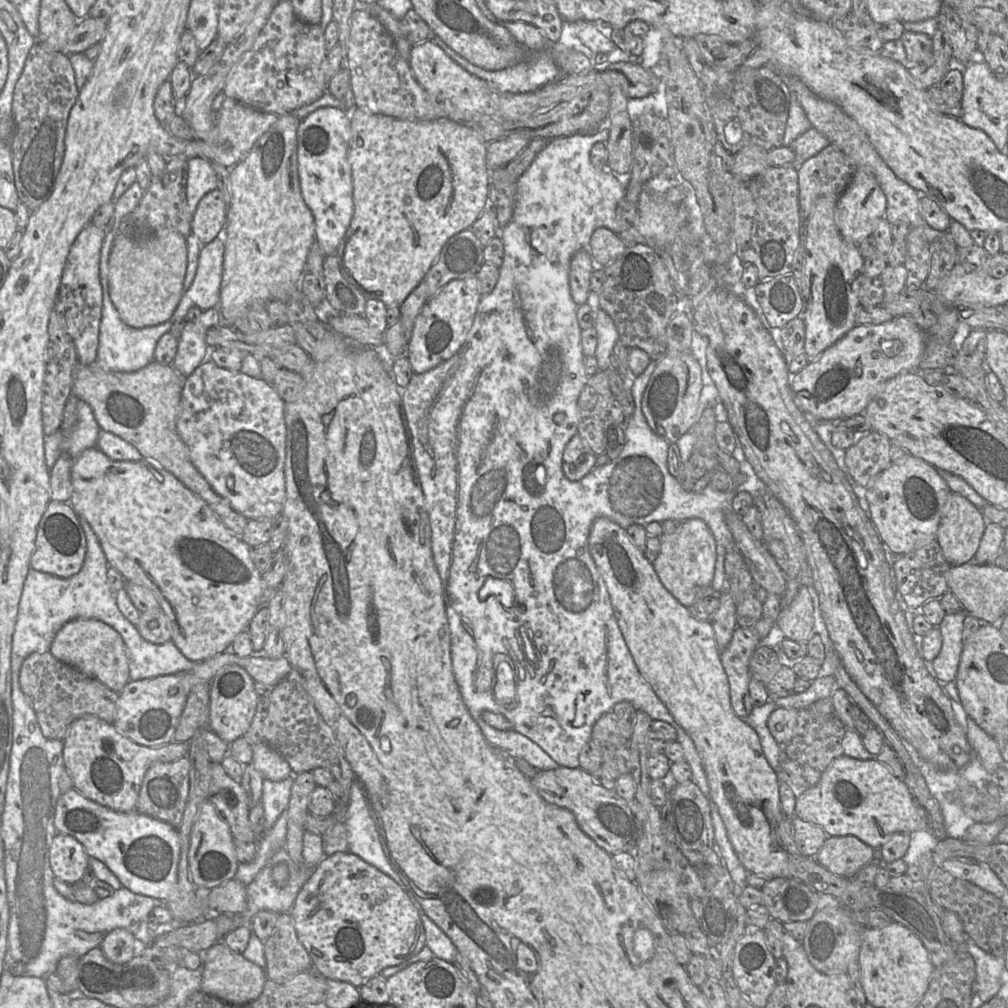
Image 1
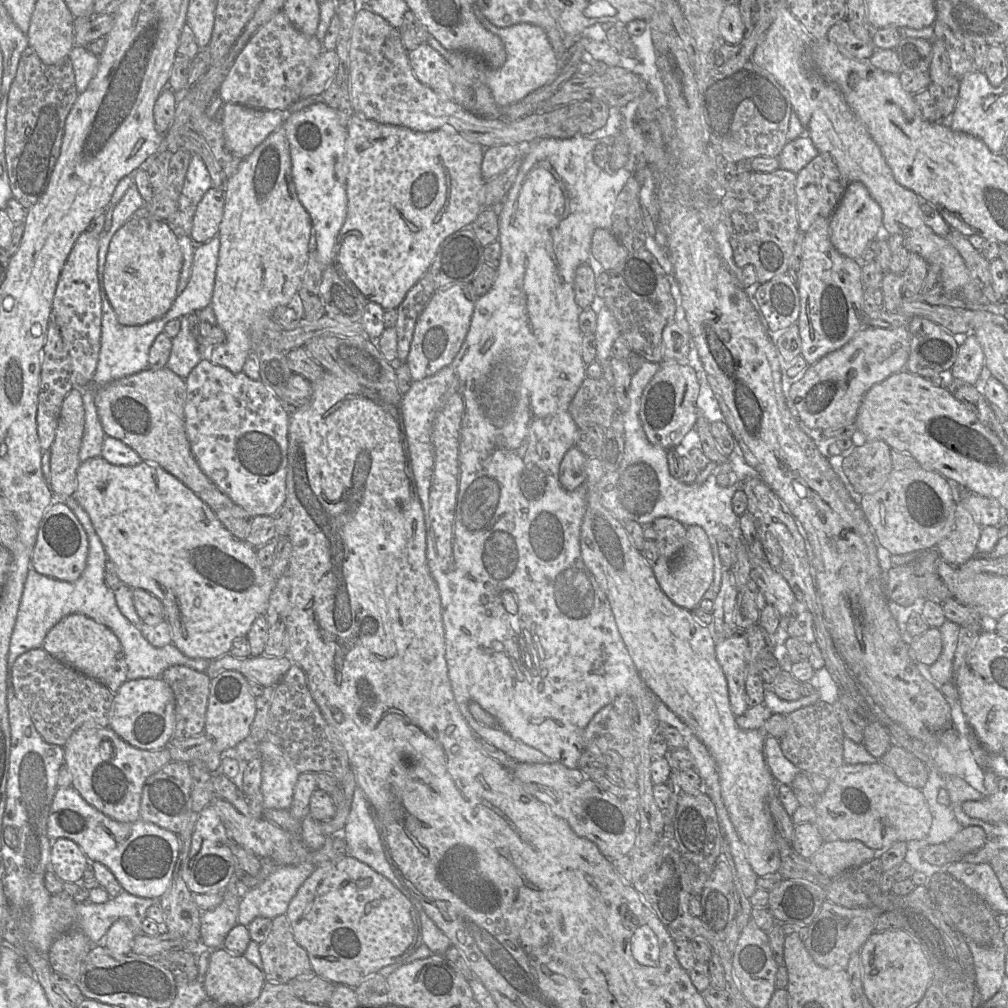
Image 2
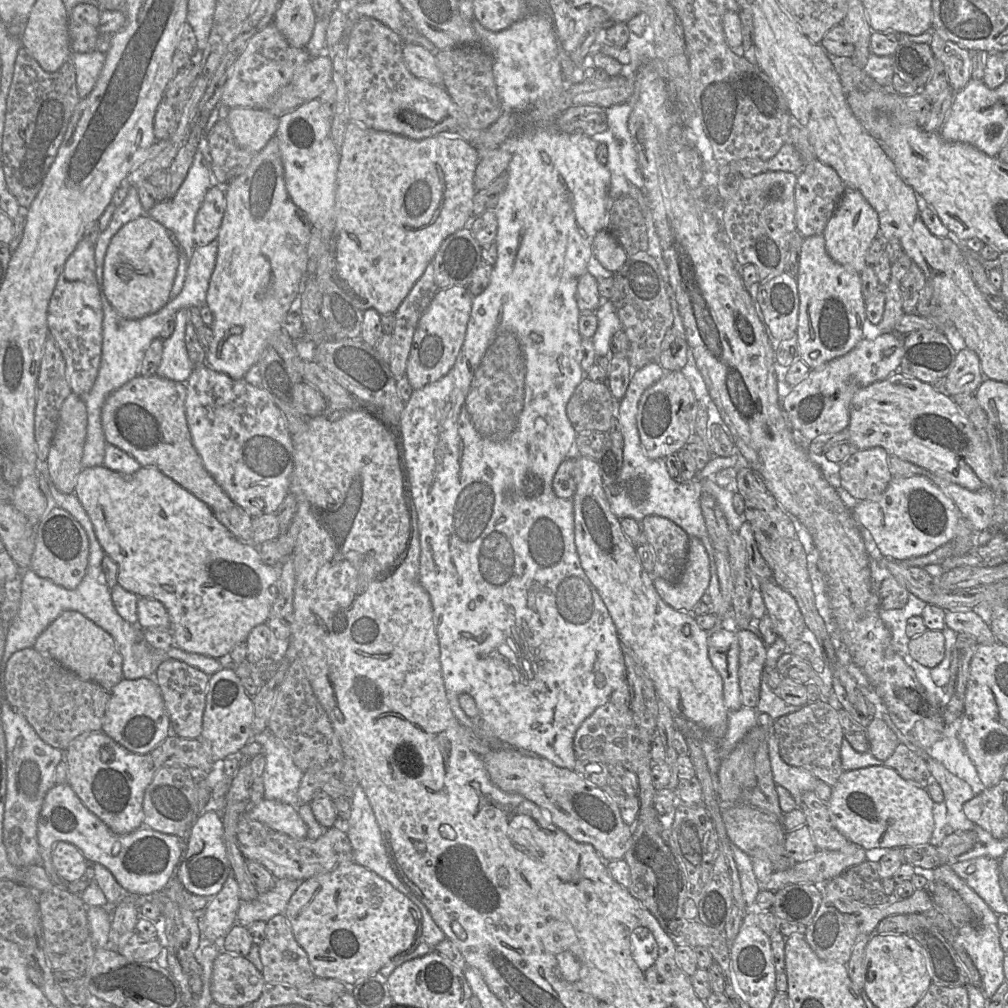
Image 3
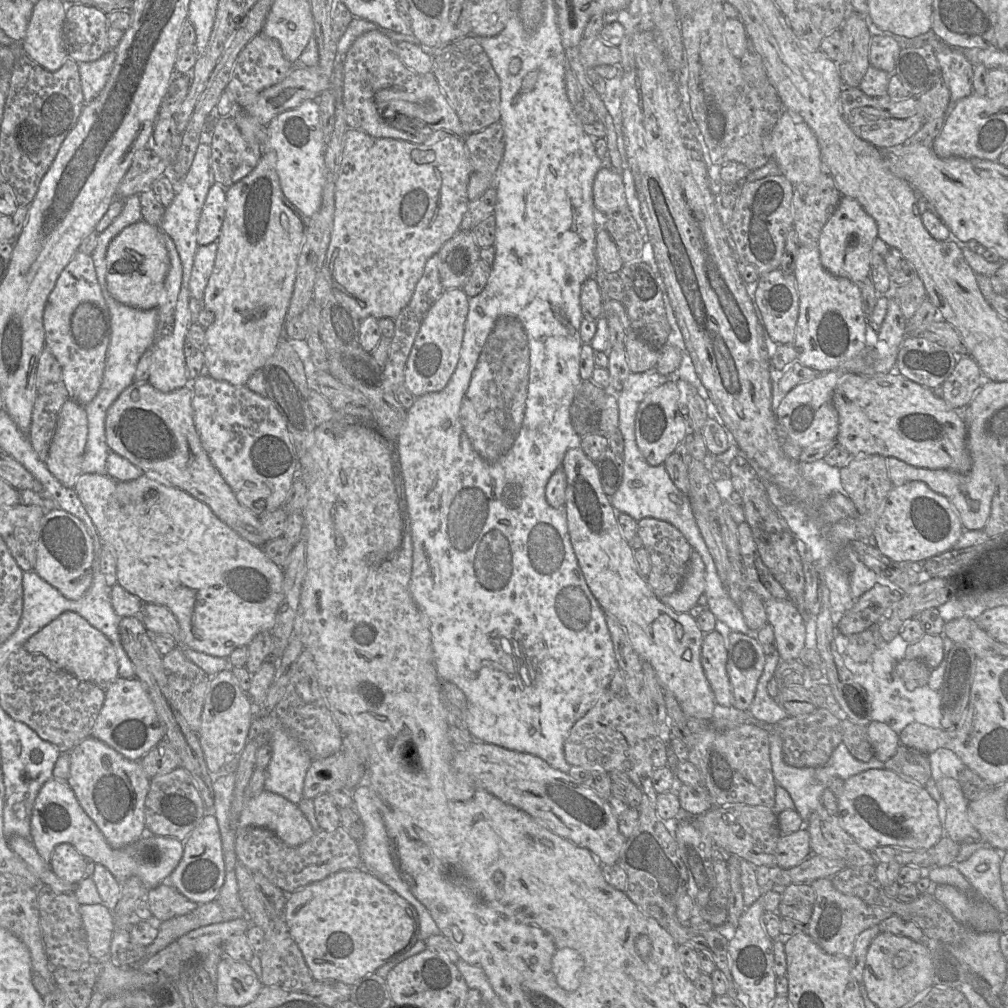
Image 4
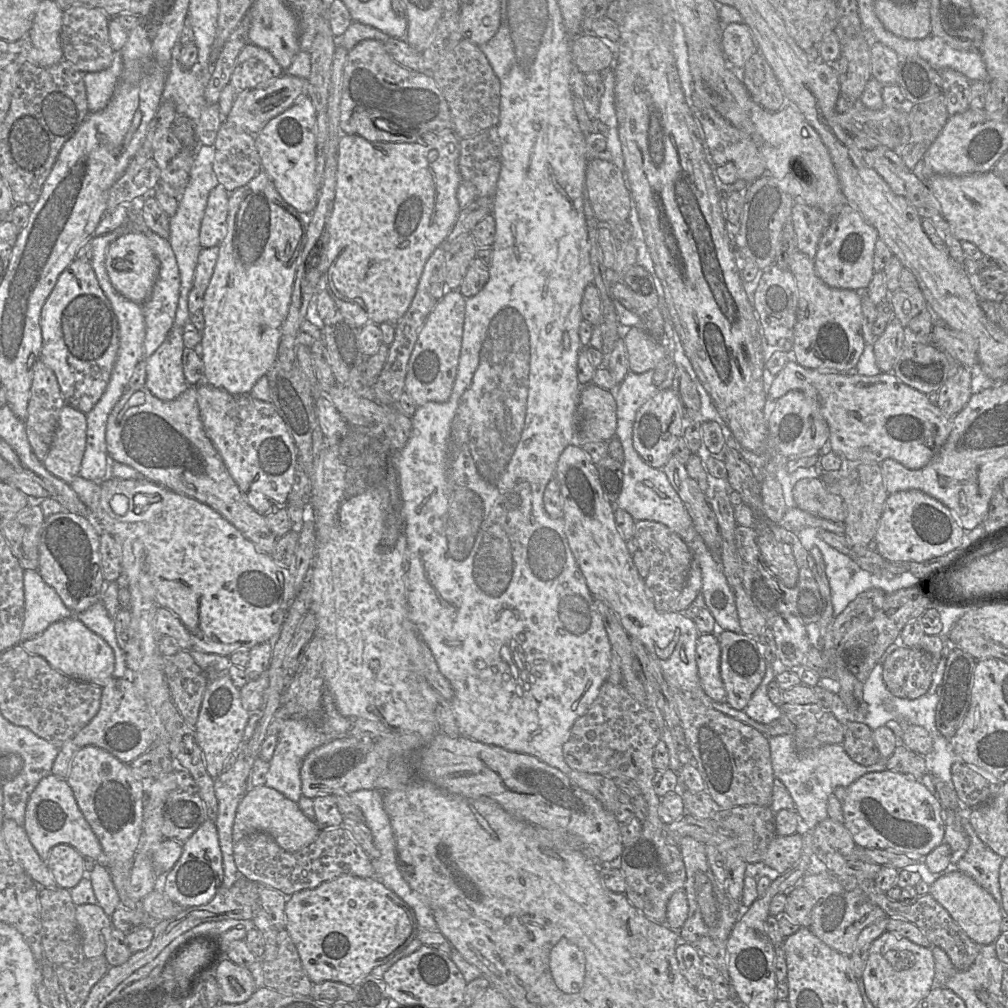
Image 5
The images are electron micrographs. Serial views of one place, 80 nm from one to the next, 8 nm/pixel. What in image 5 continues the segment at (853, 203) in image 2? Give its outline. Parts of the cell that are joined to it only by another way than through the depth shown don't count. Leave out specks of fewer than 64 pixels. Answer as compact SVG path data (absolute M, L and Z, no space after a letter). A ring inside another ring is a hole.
M849 203L833 217L822 236L814 258L815 272L829 287L848 290L866 290L873 276L873 255L877 230Z

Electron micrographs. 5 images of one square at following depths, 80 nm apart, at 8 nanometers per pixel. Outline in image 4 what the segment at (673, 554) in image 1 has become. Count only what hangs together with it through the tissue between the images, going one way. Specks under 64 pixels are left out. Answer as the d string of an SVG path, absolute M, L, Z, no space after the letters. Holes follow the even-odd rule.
M692 550L688 572L681 587L659 600L677 613L688 613L705 591L705 573L705 565L700 554Z

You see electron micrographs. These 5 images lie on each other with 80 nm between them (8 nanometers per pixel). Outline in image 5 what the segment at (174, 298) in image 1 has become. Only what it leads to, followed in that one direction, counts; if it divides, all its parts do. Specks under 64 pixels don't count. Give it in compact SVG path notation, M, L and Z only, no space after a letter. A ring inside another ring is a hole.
M135 230L124 233L109 245L105 267L114 289L123 297L140 305L150 297L159 273L159 261L147 237Z

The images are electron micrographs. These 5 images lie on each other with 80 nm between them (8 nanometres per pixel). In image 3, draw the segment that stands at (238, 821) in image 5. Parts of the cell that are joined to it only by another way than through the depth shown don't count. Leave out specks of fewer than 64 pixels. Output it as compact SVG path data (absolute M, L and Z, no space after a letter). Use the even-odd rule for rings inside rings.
M264 798L247 810L248 816L292 838L303 839L307 827L296 806Z

